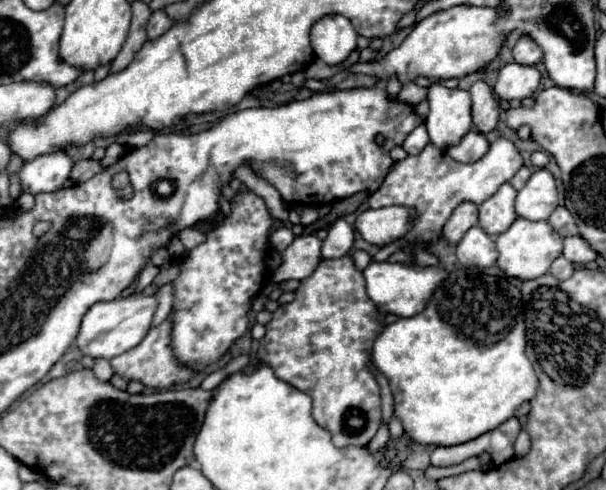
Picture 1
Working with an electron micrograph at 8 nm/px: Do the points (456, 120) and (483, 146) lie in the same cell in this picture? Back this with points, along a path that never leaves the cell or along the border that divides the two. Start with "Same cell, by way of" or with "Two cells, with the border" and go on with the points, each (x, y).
Two cells, with the border (446, 150), (449, 147), (459, 145), (462, 138), (473, 129)

